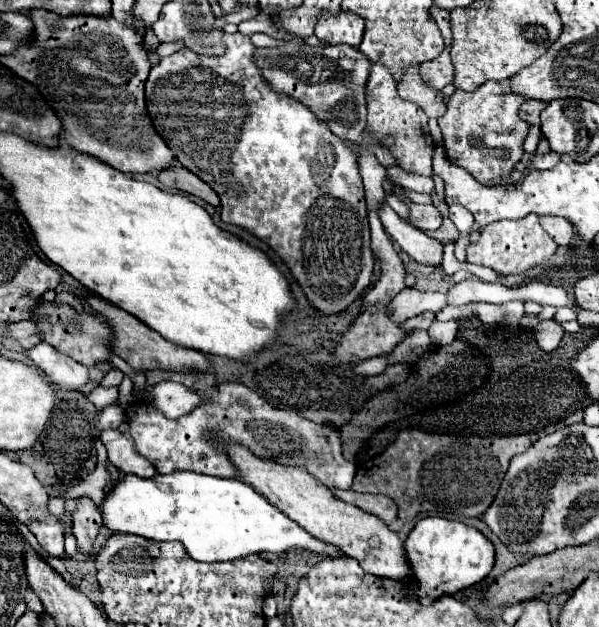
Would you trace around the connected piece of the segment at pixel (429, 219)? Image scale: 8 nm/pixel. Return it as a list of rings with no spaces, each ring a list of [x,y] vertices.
[[[398,195],[398,197],[410,207],[408,223],[412,223],[414,227],[418,227],[422,231],[434,231],[442,225],[442,217],[434,205],[416,205],[416,203],[408,201],[404,195]]]

